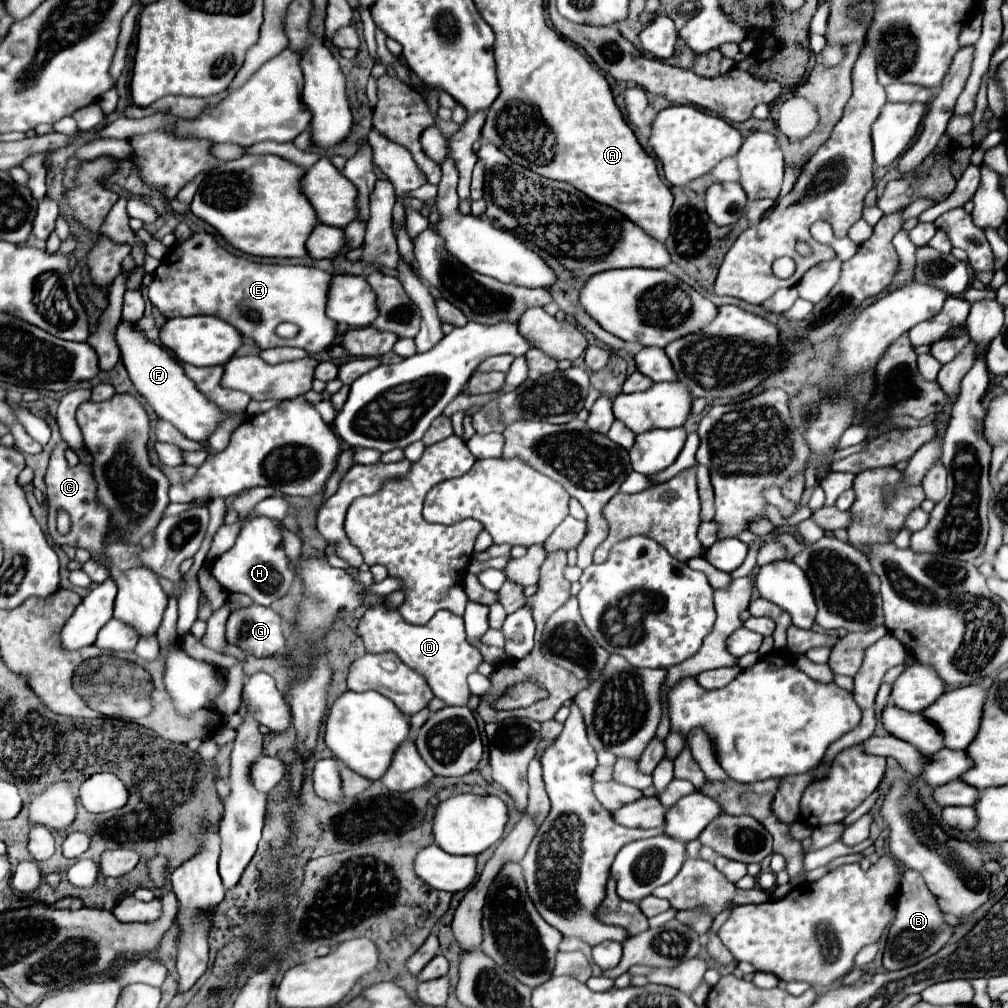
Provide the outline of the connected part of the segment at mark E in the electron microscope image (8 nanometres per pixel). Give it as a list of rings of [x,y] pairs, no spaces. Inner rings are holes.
[[[193,233],[185,243],[173,245],[169,255],[161,259],[153,283],[149,285],[149,299],[165,319],[215,315],[235,325],[261,349],[289,345],[317,353],[331,347],[337,327],[335,321],[325,315],[329,279],[329,273],[315,267],[253,263],[235,257],[219,247],[213,235]],[[283,321],[299,325],[301,331],[295,339],[279,339],[275,335],[275,327]]]

